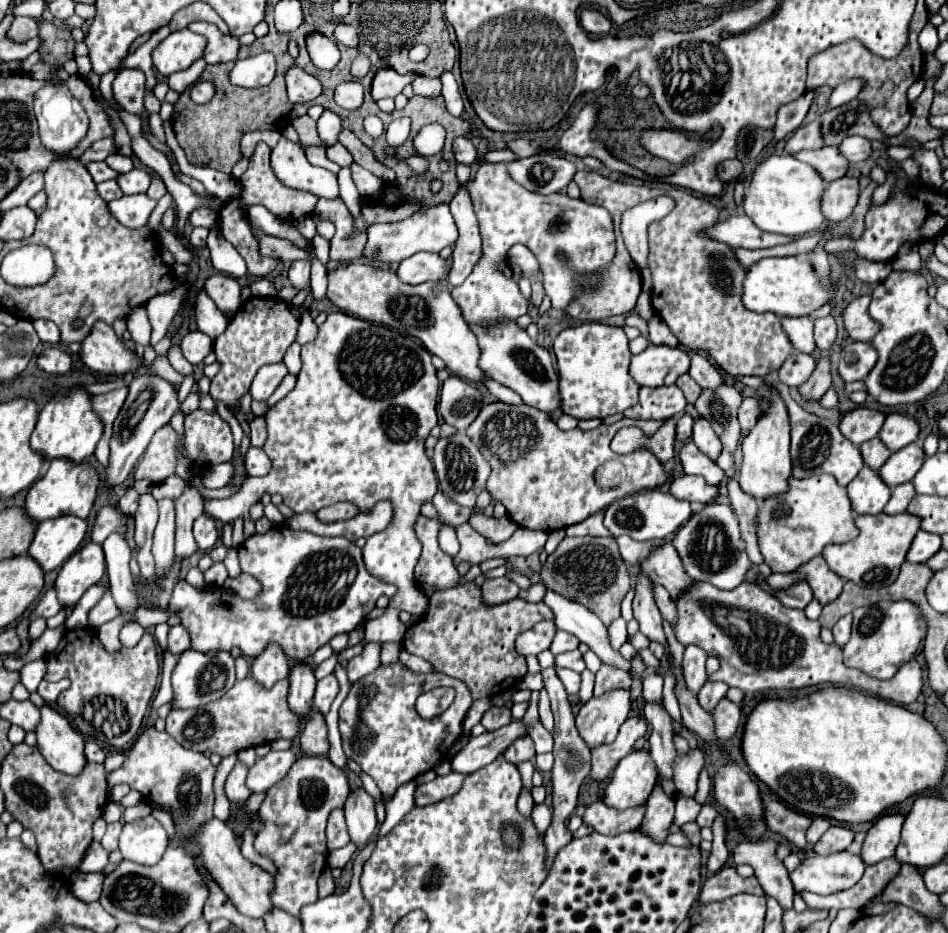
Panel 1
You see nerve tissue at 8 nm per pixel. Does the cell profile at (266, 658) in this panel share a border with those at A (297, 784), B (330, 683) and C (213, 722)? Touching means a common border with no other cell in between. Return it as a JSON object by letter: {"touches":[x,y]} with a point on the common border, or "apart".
{"A":"apart","B":"apart","C":{"touches":[263,685]}}

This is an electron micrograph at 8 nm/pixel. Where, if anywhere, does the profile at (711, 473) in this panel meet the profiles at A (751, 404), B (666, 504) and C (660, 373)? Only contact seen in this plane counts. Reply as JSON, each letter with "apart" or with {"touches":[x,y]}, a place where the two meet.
{"A":"apart","B":"apart","C":"apart"}

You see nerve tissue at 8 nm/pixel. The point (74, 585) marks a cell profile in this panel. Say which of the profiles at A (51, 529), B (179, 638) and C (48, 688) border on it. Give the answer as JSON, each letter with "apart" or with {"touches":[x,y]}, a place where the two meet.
{"A":{"touches":[70,556]},"B":"apart","C":"apart"}

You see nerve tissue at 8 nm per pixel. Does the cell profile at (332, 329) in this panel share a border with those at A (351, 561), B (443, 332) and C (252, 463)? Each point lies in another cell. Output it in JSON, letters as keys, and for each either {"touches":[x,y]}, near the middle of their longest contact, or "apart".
{"A":{"touches":[364,562]},"B":{"touches":[388,327]},"C":{"touches":[269,469]}}

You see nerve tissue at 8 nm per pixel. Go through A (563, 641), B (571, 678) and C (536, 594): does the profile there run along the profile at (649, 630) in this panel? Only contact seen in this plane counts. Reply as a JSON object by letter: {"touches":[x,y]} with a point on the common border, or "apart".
{"A":"apart","B":"apart","C":"apart"}

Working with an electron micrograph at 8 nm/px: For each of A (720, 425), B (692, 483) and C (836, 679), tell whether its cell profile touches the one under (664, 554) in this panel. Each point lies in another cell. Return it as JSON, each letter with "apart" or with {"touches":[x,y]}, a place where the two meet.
{"A":"apart","B":"apart","C":{"touches":[684,592]}}

